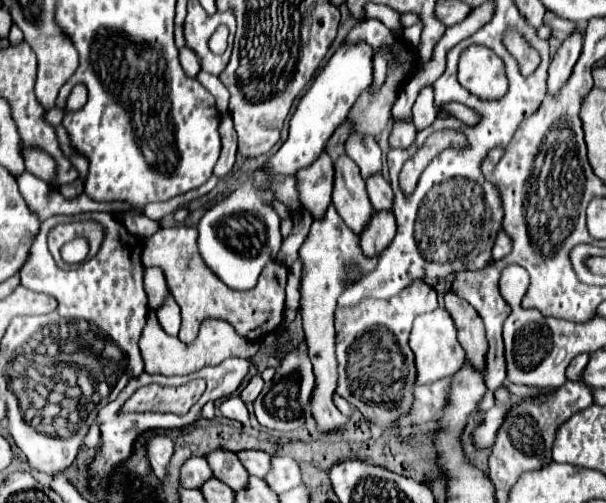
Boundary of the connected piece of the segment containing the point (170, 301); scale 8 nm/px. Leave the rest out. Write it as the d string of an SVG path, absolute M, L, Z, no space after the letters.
M170 293L166 295L164 303L158 307L156 315L158 315L158 321L160 321L162 329L168 335L178 333L178 329L180 329L180 309L178 309L178 305L176 305L176 301L174 301L174 297Z

